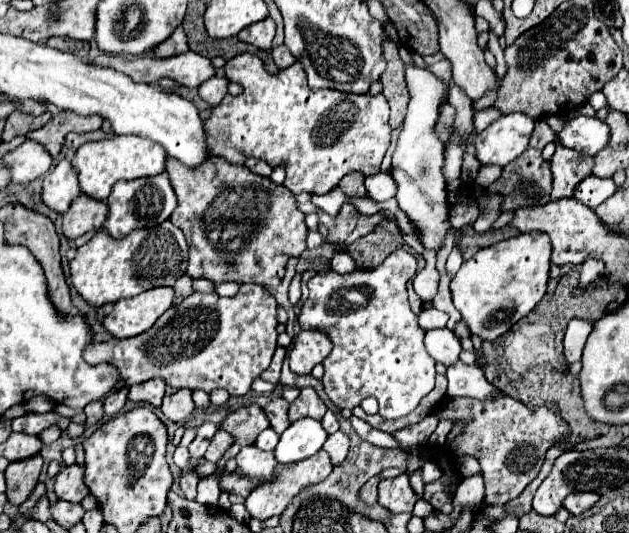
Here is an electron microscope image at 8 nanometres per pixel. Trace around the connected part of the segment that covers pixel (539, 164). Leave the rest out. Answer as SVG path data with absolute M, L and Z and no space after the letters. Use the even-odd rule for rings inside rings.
M537 120L535 132L533 132L531 142L529 142L529 148L519 158L515 158L513 162L509 162L503 168L501 178L489 186L491 192L499 192L499 194L505 196L503 210L515 210L515 208L521 208L521 206L541 206L541 204L549 202L549 194L551 194L551 170L549 170L549 162L543 160L541 150L543 150L543 146L547 142L553 142L553 140L555 140L553 128L545 120Z

